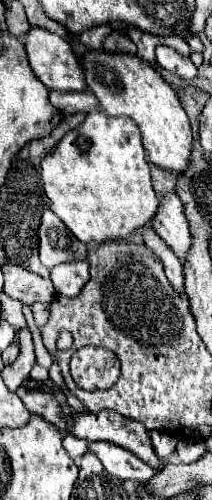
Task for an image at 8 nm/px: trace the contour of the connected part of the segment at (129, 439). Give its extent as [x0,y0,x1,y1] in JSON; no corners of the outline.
[69,411,163,473]

